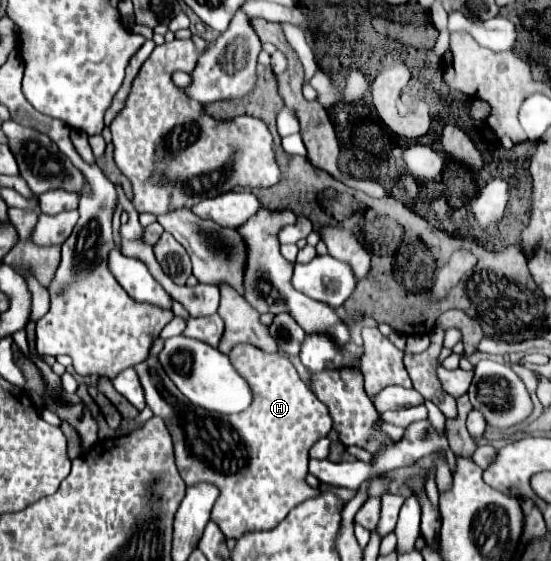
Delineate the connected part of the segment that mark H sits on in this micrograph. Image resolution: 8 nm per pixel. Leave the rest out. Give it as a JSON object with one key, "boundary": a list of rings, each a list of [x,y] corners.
{"boundary":[[[238,343],[228,357],[252,391],[250,407],[238,415],[220,415],[188,403],[164,375],[156,357],[148,357],[134,369],[140,375],[148,407],[164,419],[172,435],[176,465],[184,483],[216,485],[220,497],[212,507],[210,519],[226,537],[240,539],[250,531],[274,529],[290,509],[322,495],[320,489],[306,483],[308,451],[318,439],[328,435],[332,419],[324,403],[312,397],[312,391],[298,377],[286,355]]]}

